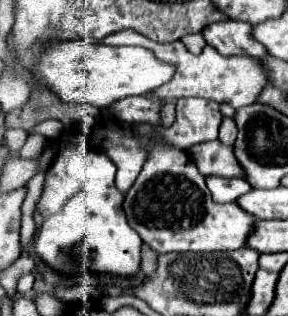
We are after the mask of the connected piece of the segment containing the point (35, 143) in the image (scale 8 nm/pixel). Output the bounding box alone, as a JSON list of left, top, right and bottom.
[19,135,47,159]

